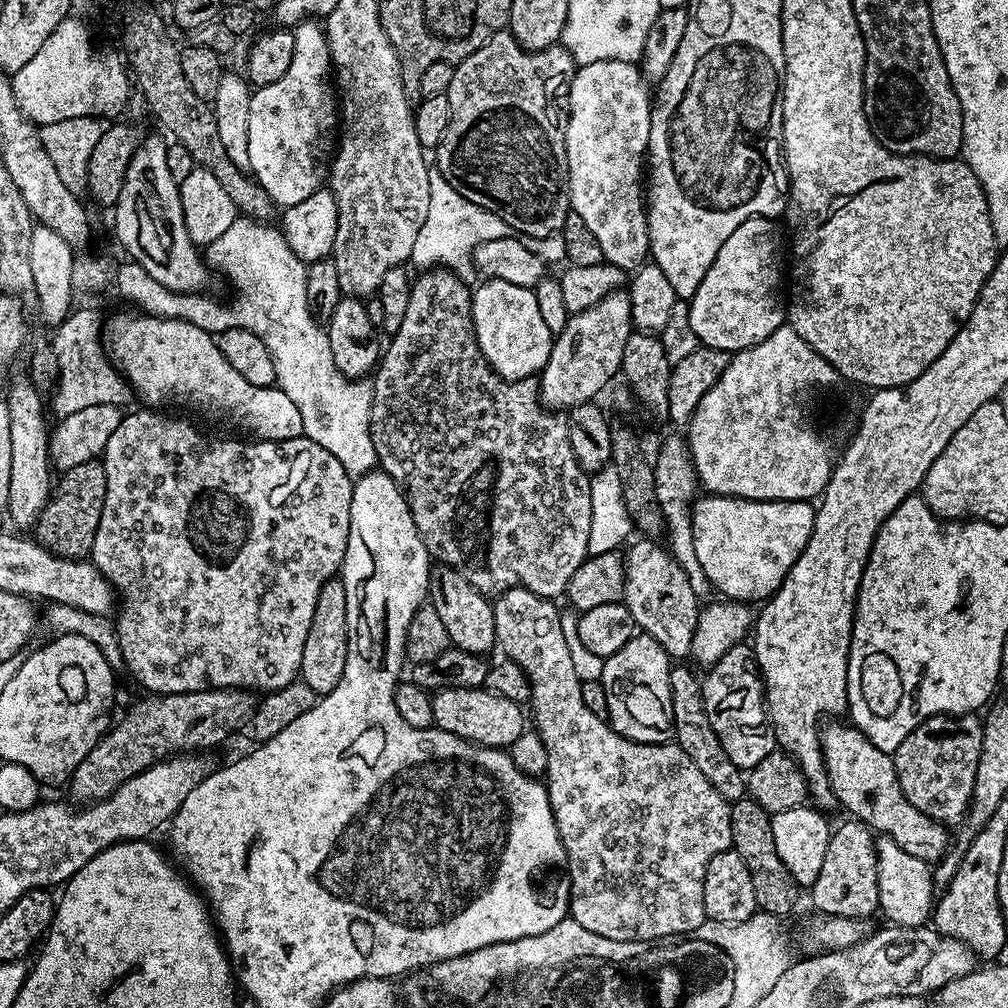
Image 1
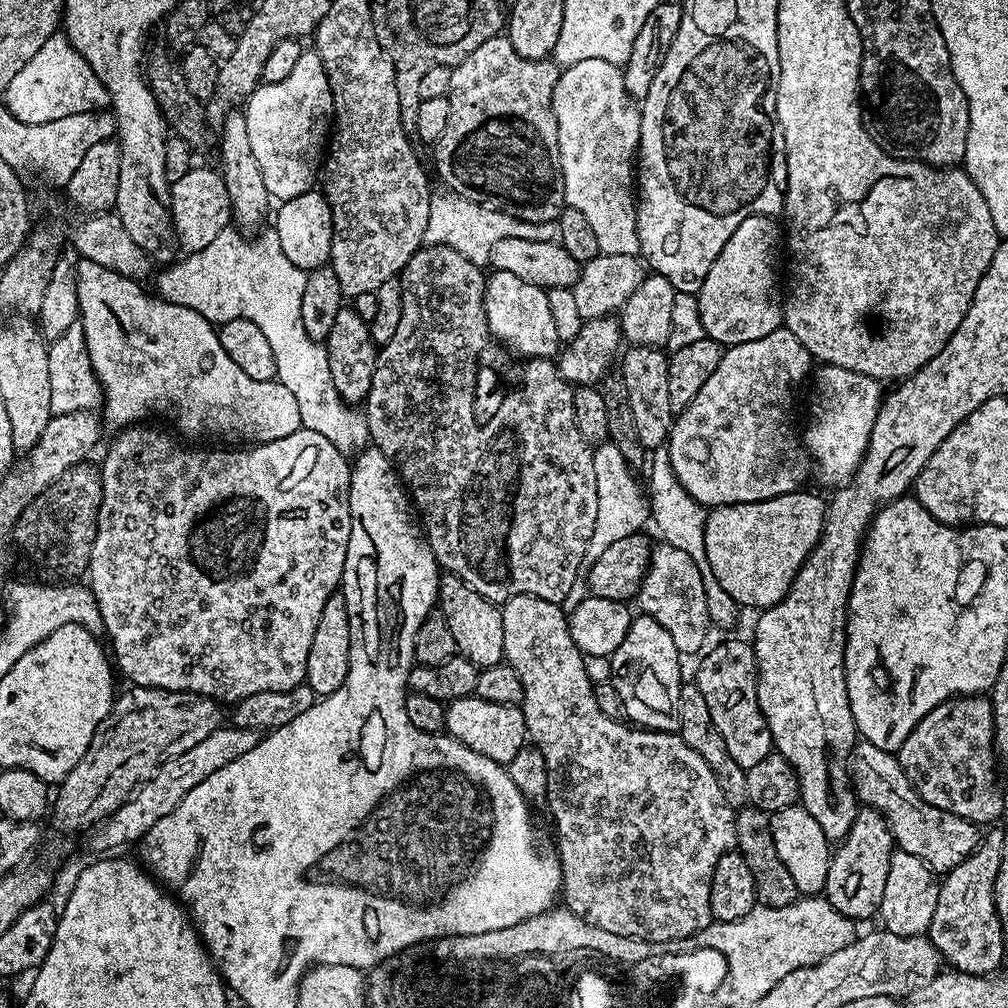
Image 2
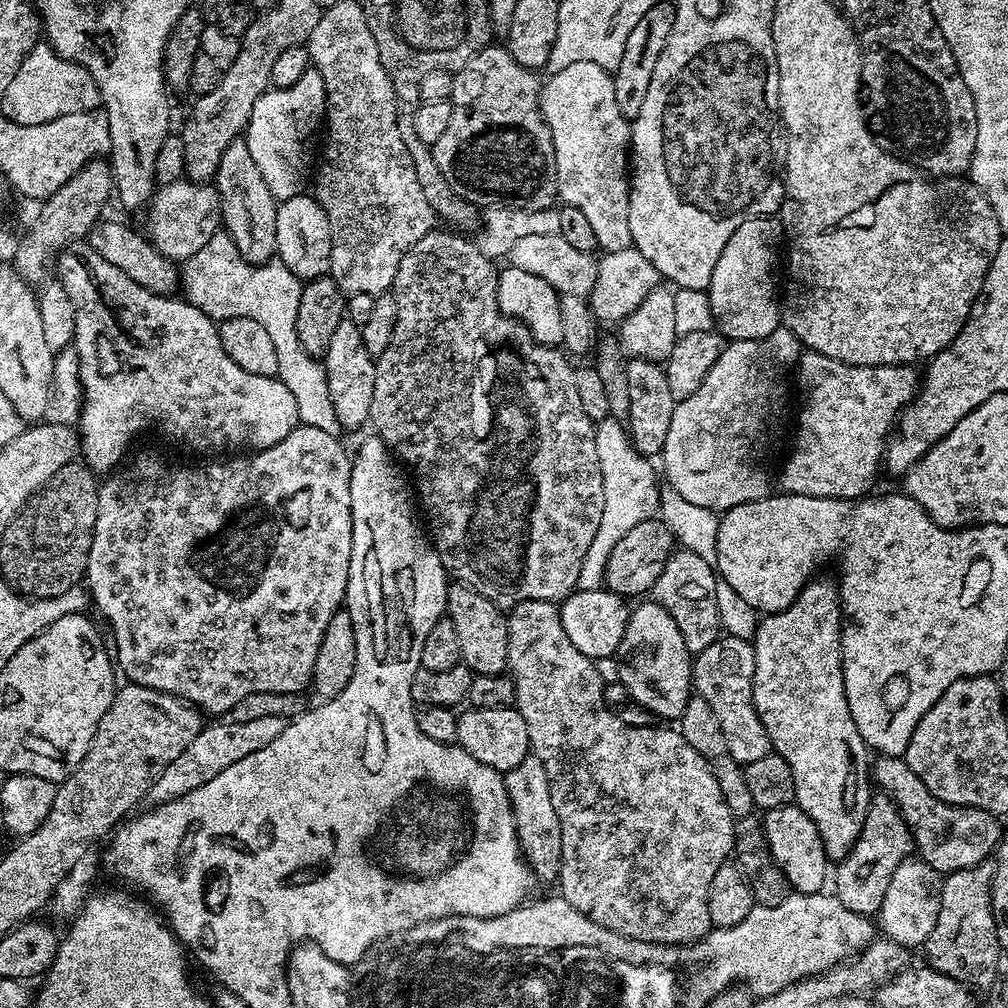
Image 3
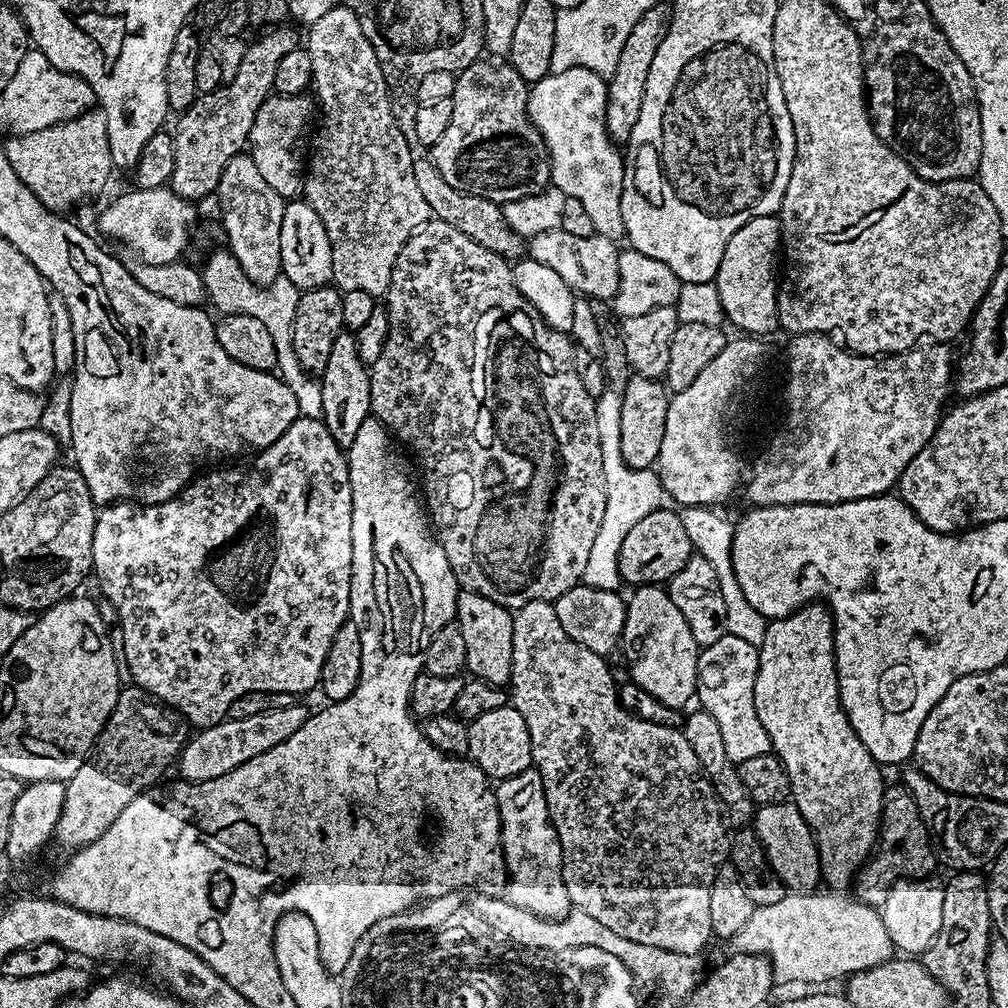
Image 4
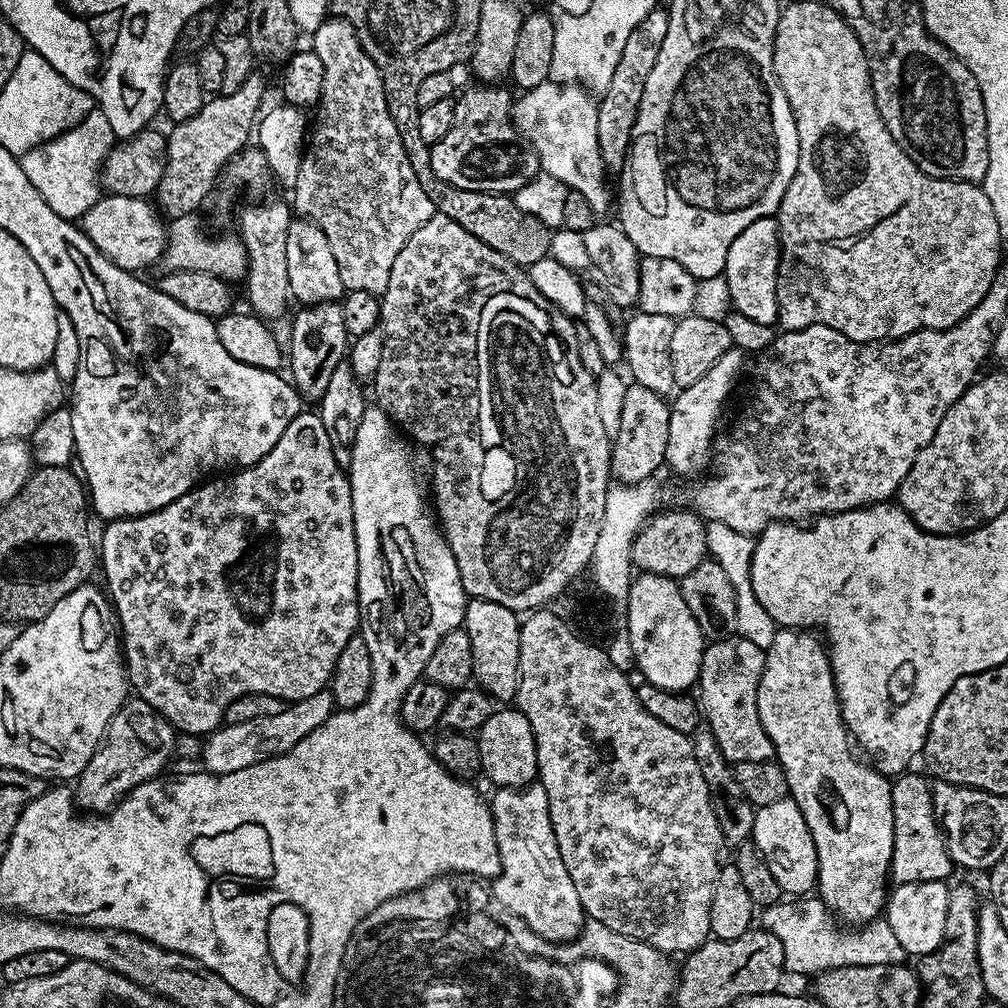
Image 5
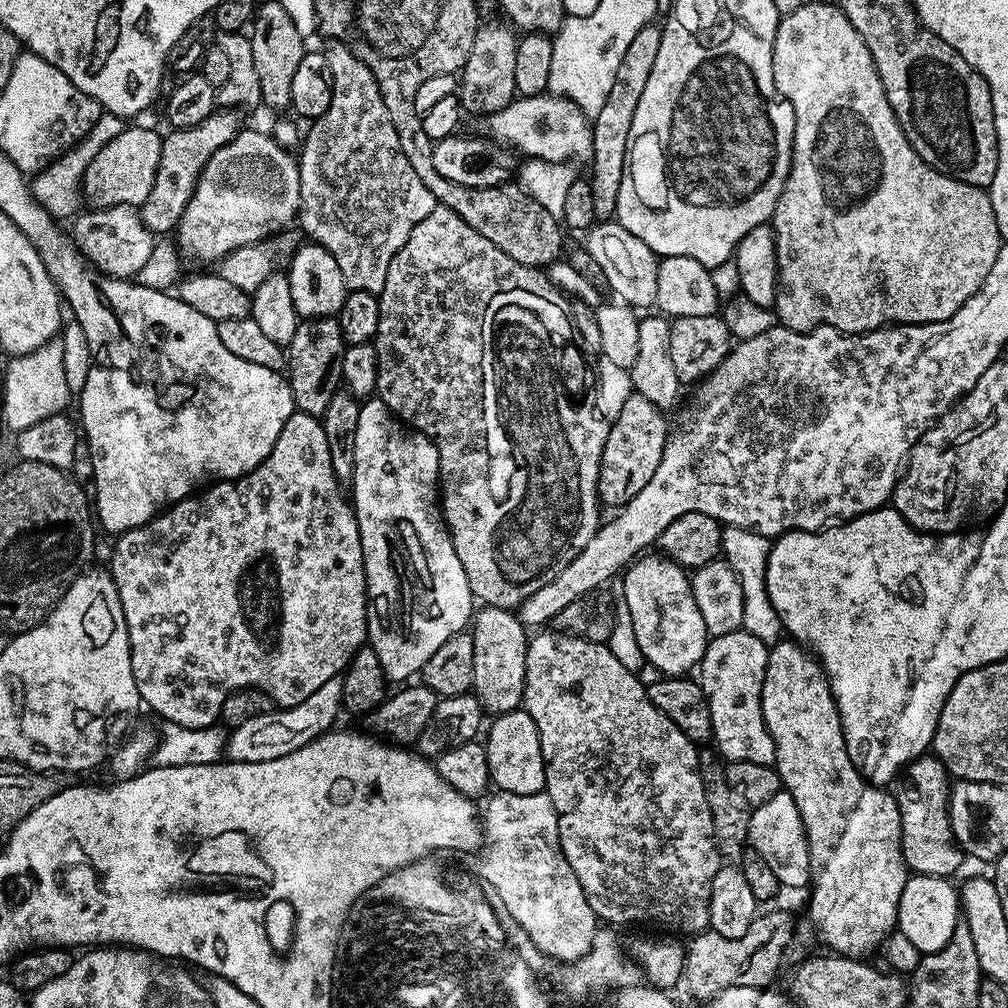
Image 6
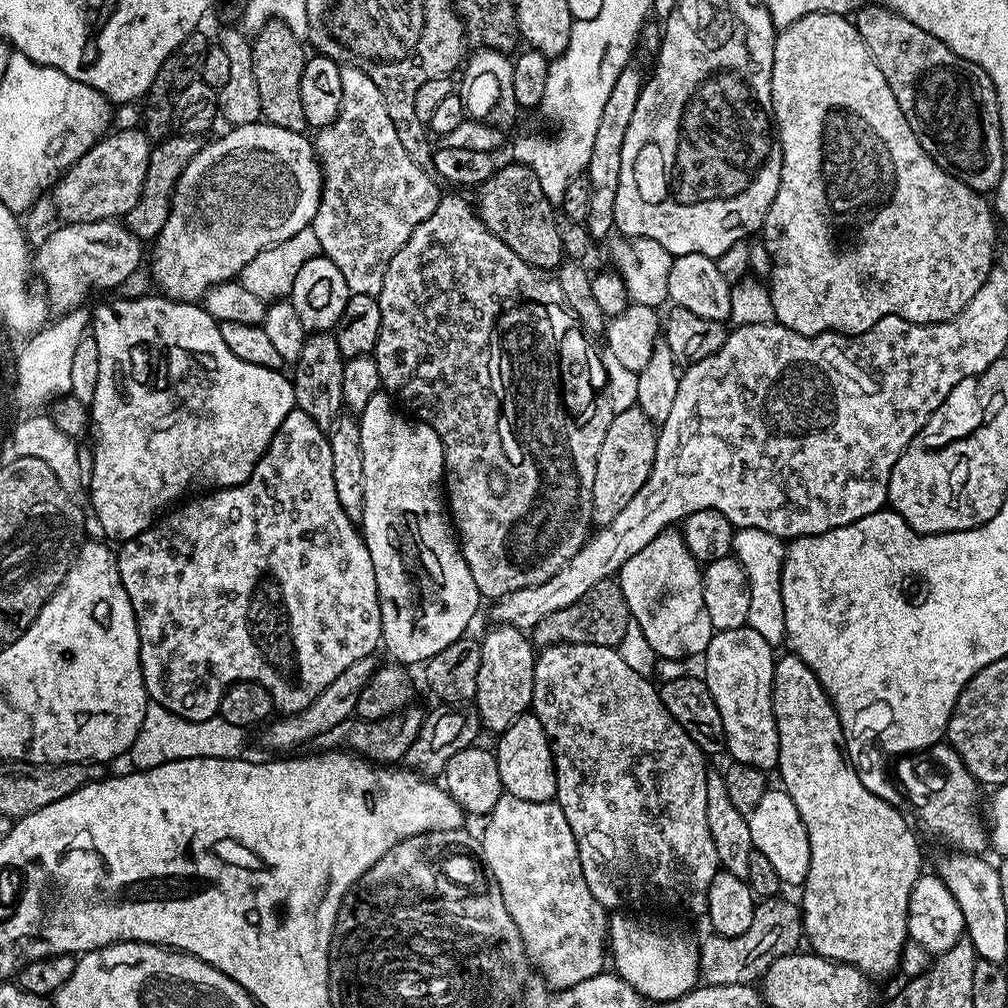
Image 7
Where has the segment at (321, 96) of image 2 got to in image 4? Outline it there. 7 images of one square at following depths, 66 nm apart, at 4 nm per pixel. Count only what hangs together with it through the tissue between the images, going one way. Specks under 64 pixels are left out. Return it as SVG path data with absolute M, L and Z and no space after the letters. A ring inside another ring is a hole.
M273 94L264 101L264 105L258 110L254 118L254 126L250 137L250 155L258 166L262 178L270 185L270 190L274 190L279 196L292 198L301 191L302 188L302 160L300 155L306 152L306 137L309 135L308 123L314 120L314 100L311 95L301 94L299 96L281 96Z

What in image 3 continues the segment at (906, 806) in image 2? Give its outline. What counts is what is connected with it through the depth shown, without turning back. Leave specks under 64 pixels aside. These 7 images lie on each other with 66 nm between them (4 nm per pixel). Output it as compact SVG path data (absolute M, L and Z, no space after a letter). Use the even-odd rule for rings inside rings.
M877 755L870 768L870 776L875 787L883 795L889 796L898 806L902 818L912 831L912 842L919 859L931 866L934 871L941 874L957 872L963 868L980 864L995 853L1002 839L1002 833L1000 833L1000 824L996 821L999 819L993 813L981 808L963 808L957 804L947 804L934 798L934 794L930 794L930 790L926 790L922 778L918 778L918 774L914 774L914 770L910 770L908 763L899 756Z

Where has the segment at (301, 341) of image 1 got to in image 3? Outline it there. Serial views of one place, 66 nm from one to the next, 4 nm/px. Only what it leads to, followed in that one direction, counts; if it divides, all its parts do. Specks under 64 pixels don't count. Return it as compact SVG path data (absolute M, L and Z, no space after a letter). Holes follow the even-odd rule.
M221 230L216 232L194 254L189 260L182 264L182 296L188 303L193 304L202 314L206 314L213 322L229 320L230 318L254 318L254 322L260 323L266 329L266 334L274 342L274 350L278 354L278 370L280 375L278 379L294 394L294 402L298 402L298 414L300 415L300 424L309 424L318 430L326 430L333 434L341 431L338 418L334 418L334 406L330 406L330 392L326 386L326 374L324 365L317 357L306 354L302 350L302 342L298 342L298 298L302 281L291 272L286 265L273 258L267 264L251 264L242 258L238 246L229 238L228 233Z

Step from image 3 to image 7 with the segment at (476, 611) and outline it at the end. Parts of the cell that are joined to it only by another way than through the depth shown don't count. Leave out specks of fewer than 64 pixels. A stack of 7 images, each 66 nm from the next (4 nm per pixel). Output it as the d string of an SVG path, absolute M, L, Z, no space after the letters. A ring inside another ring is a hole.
M505 624L492 626L492 629L482 636L480 649L482 666L478 670L478 690L474 703L481 725L487 731L489 728L493 734L499 734L505 732L518 717L531 709L534 666L538 652L527 631Z

